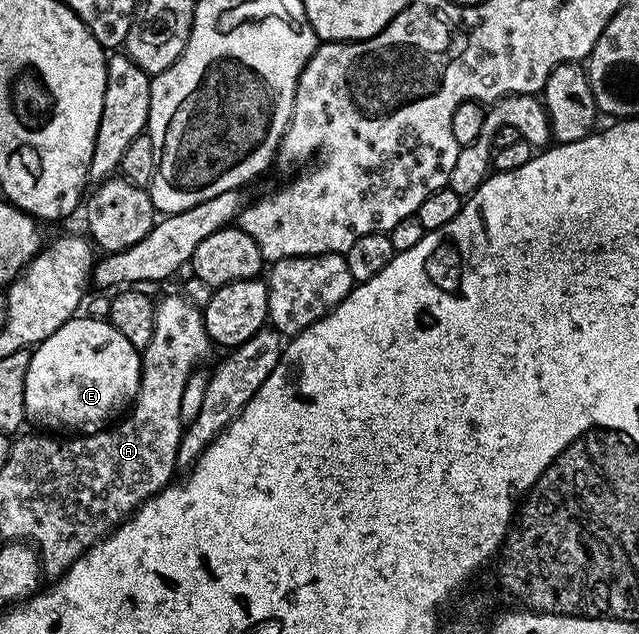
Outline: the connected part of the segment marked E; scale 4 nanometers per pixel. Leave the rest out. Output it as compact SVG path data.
M80 318L66 321L32 351L30 369L26 369L26 420L36 426L33 428L93 435L123 416L140 392L142 355L138 348L130 345L107 318Z

